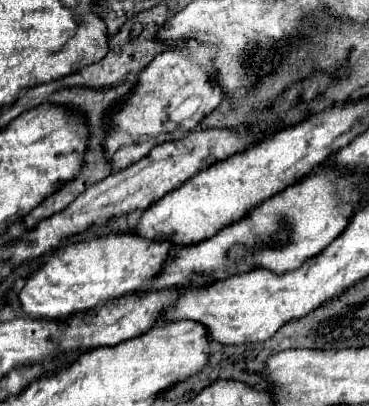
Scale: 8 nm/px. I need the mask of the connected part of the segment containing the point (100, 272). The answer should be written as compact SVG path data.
M108 234L108 236L96 236L92 240L68 244L66 248L54 252L52 258L26 280L26 286L18 294L22 302L22 310L32 318L68 318L76 312L94 310L102 302L132 294L138 288L148 286L150 280L156 278L164 260L168 258L170 248L172 248L170 242L150 242L134 234Z

